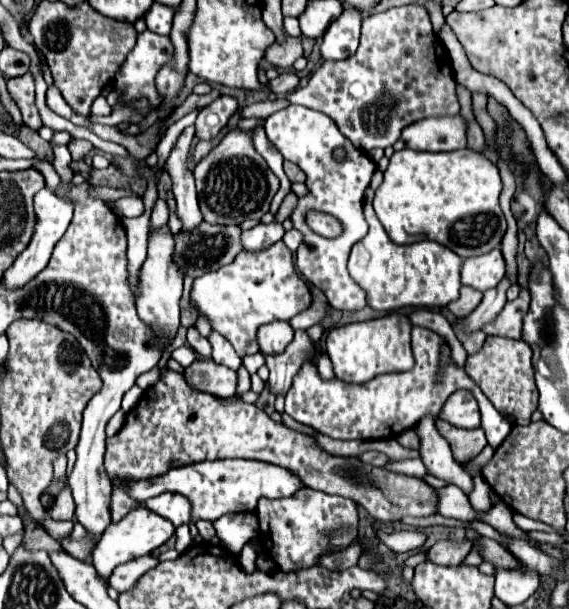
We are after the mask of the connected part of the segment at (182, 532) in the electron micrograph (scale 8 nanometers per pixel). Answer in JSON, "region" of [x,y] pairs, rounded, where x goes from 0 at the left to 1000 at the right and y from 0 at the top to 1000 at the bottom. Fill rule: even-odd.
{"region":[[[315,864],[311,870],[308,870],[308,903],[315,906],[315,910],[322,910],[332,897],[336,897],[336,890],[339,890],[339,883],[336,883],[336,877],[332,877],[332,864]]]}

